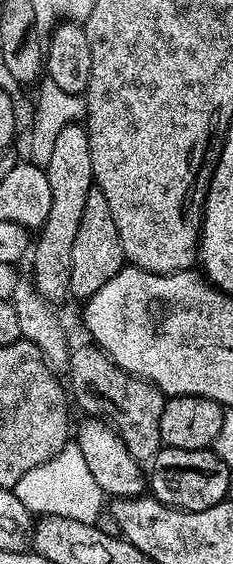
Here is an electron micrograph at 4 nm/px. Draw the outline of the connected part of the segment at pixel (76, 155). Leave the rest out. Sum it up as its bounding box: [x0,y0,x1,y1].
[32,121,95,304]

